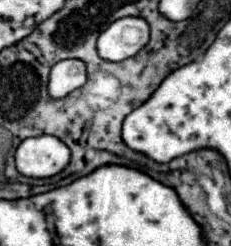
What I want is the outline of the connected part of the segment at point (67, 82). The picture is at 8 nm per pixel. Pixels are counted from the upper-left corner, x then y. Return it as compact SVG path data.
M79 59L59 61L57 65L53 65L51 75L49 75L49 83L47 83L49 97L63 99L71 91L79 89L85 81L87 81L87 71L85 71L83 61Z

